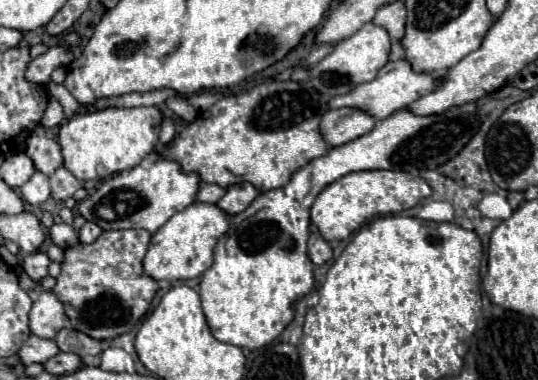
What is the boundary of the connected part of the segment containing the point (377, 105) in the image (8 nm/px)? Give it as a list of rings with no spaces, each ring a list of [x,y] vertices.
[[[402,58],[398,62],[388,62],[388,66],[384,66],[384,70],[380,70],[380,74],[372,82],[366,82],[364,86],[356,86],[352,94],[332,98],[330,108],[336,110],[340,106],[364,106],[364,110],[368,110],[368,114],[372,114],[376,120],[384,120],[392,112],[406,108],[418,98],[434,92],[440,86],[440,82],[442,82],[442,76],[436,76],[430,72],[416,72],[412,70],[412,64],[406,58]]]

